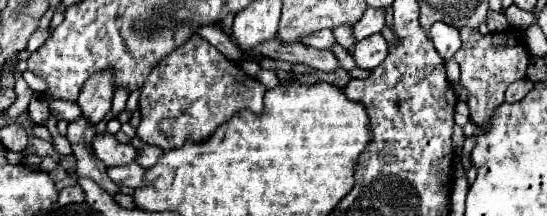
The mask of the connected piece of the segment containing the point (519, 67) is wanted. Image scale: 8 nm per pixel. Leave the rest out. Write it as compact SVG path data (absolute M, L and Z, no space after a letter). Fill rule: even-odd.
M461 28L461 48L455 52L455 60L461 68L461 84L469 92L469 110L471 120L475 124L487 124L491 118L493 108L505 102L505 90L511 82L525 78L525 68L529 64L529 52L525 50L523 40L519 34L513 34L509 30L501 34L479 34L479 30Z

